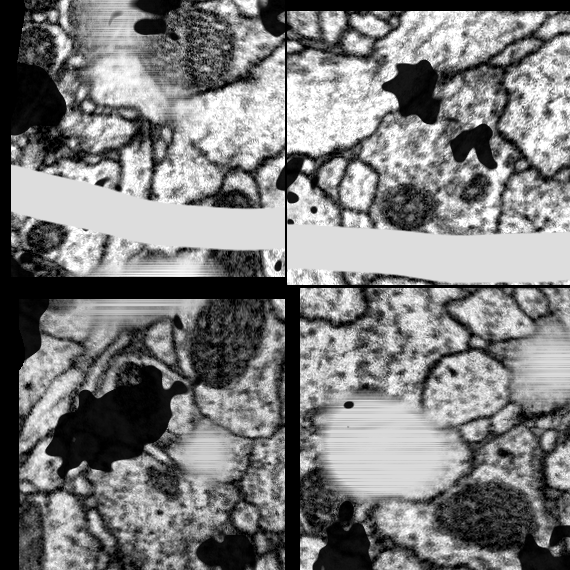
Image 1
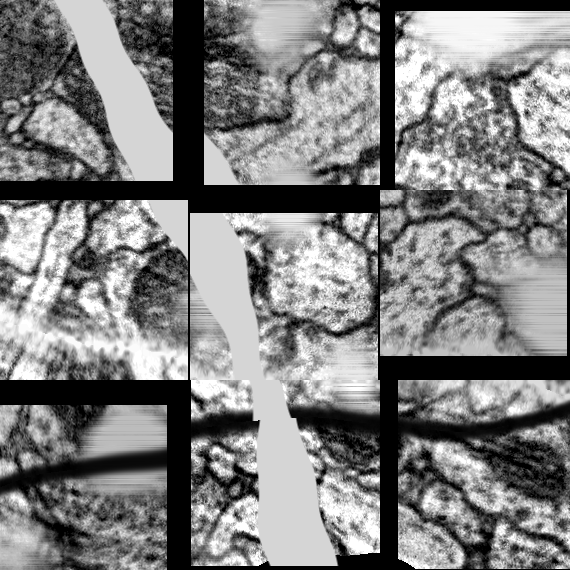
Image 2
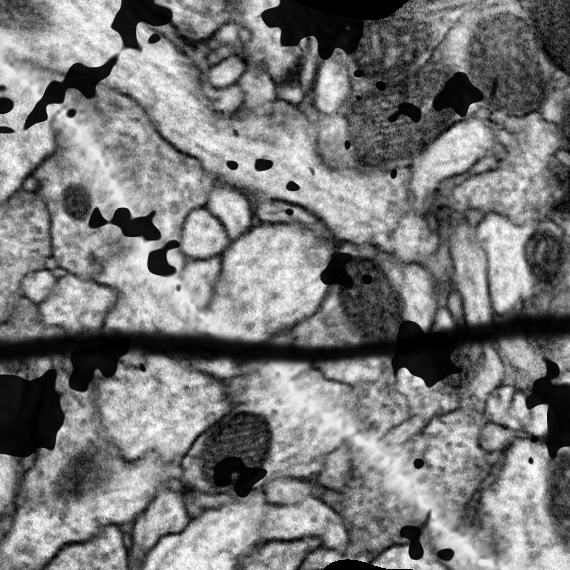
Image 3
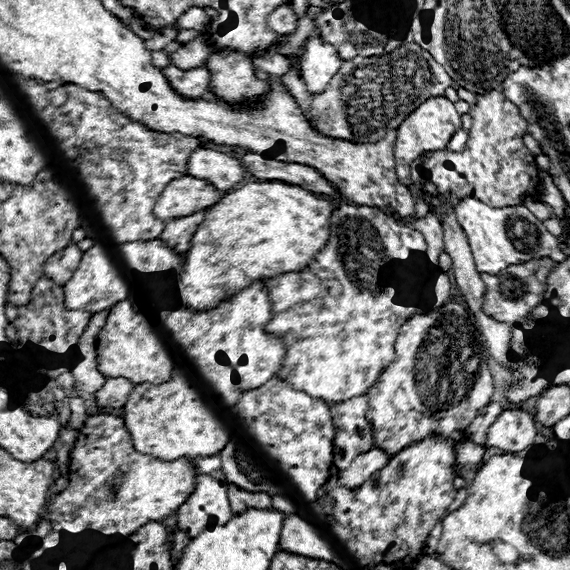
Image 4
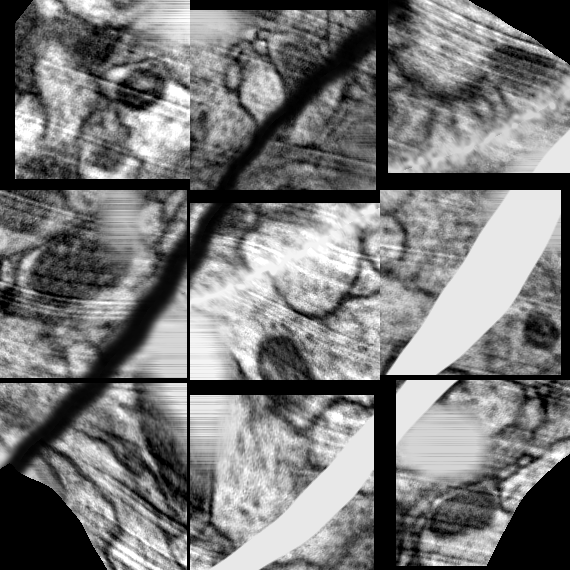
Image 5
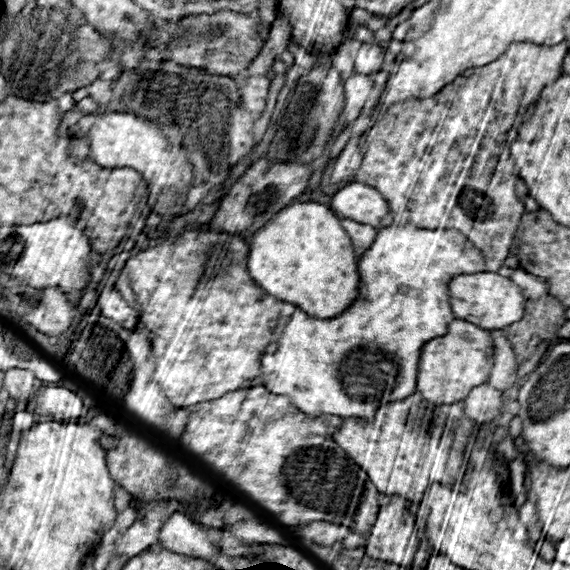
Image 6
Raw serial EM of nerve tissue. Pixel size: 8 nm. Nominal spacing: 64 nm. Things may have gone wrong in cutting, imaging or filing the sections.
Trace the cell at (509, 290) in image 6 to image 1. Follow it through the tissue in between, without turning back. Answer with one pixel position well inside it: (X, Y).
(493, 315)

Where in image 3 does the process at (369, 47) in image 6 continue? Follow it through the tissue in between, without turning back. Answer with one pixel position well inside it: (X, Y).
(227, 71)

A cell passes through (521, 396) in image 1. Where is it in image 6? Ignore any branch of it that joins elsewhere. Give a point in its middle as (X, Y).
(545, 315)

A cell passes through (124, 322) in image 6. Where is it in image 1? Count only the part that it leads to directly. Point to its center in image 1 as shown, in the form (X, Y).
(158, 340)

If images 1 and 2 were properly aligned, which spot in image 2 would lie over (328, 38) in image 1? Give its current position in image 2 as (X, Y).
(340, 33)

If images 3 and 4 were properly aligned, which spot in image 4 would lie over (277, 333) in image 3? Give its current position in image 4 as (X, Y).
(258, 277)

